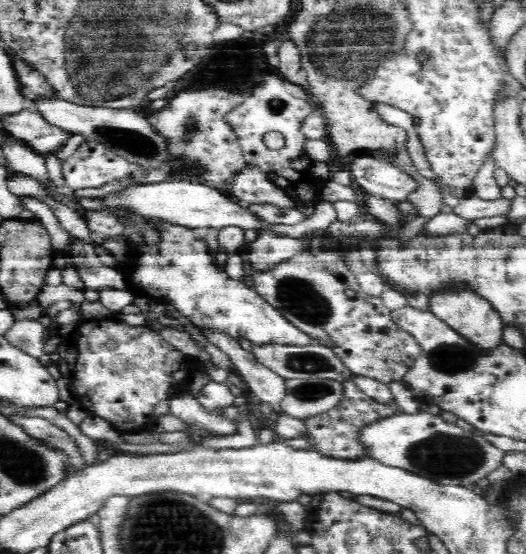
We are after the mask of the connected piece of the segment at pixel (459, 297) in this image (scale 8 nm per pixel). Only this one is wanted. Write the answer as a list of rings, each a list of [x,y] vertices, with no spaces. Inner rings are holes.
[[[446,292],[429,298],[429,310],[435,314],[442,322],[446,323],[452,330],[456,331],[463,339],[474,344],[480,351],[493,351],[495,348],[504,345],[502,339],[502,321],[498,318],[498,313],[490,310],[484,300],[479,300],[472,292]]]

